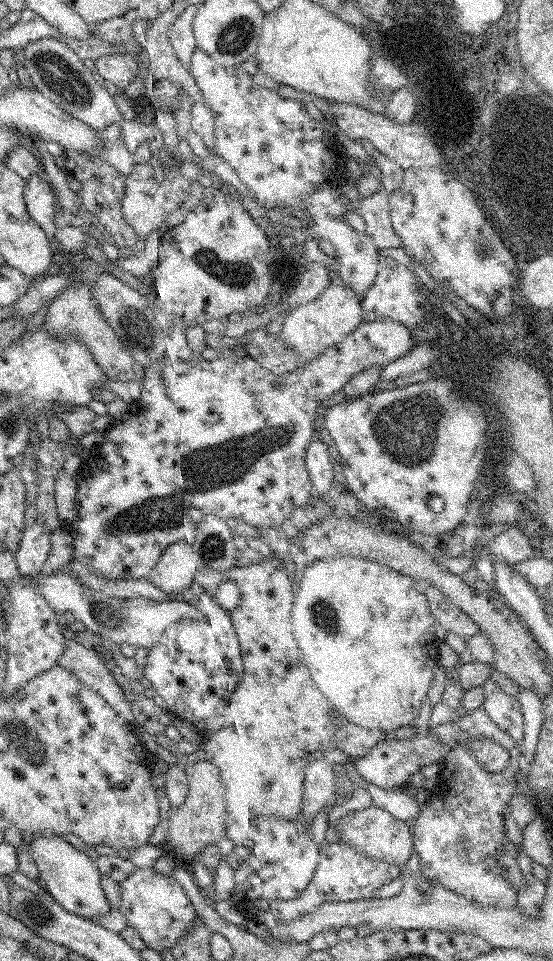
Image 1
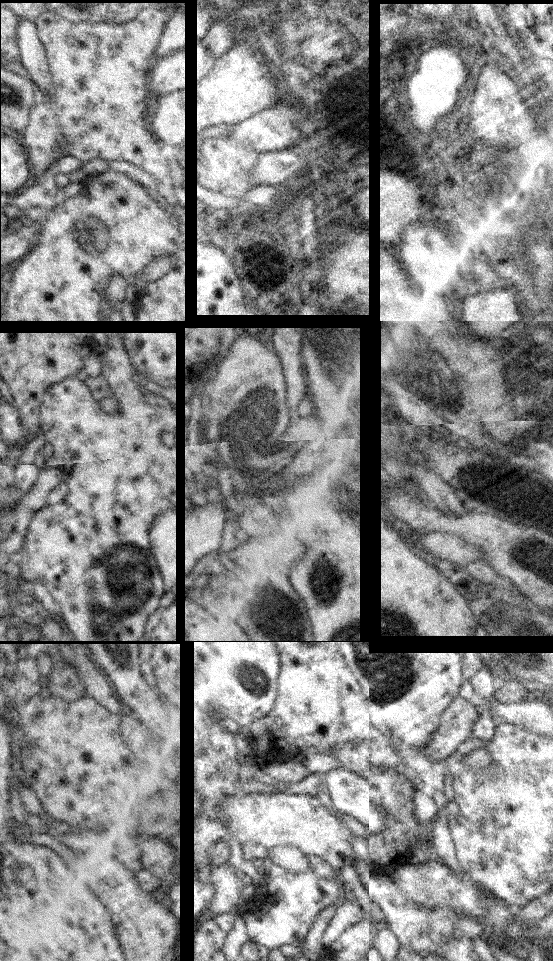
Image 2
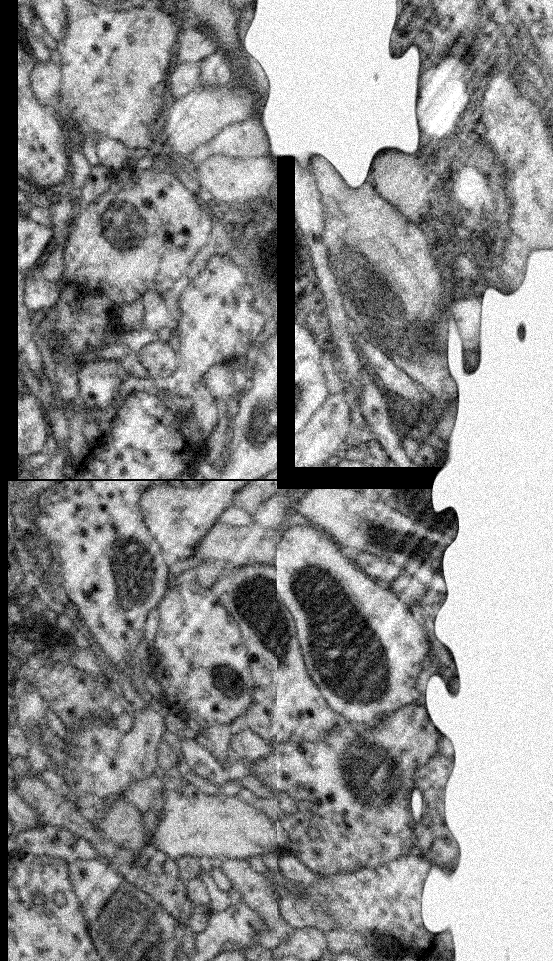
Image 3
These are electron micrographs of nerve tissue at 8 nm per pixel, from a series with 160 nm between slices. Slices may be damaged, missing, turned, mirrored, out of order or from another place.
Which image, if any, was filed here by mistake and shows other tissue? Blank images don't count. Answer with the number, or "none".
none

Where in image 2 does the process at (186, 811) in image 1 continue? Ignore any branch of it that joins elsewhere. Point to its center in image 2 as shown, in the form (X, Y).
(160, 819)

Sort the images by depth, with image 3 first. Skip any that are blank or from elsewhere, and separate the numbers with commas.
3, 2, 1

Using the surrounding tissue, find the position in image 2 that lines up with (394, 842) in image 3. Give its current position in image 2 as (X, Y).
(420, 838)

